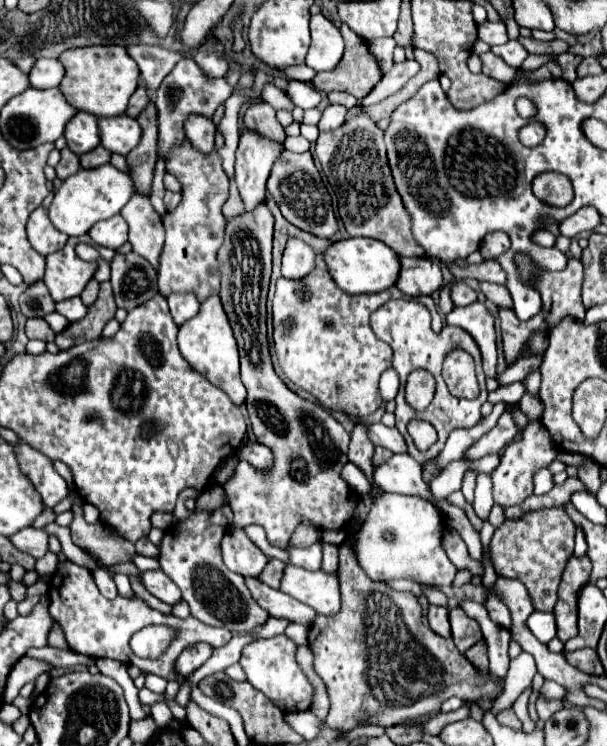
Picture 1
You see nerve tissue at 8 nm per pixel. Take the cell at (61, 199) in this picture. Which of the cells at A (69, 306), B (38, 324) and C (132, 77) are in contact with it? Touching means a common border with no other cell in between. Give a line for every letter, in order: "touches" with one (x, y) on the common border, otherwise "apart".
A: apart
B: apart
C: apart

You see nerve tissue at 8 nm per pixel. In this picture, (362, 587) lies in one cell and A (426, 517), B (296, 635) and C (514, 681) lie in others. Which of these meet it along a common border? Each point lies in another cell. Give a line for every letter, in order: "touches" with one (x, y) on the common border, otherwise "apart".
A: touches (361, 564)
B: touches (307, 635)
C: touches (501, 691)

